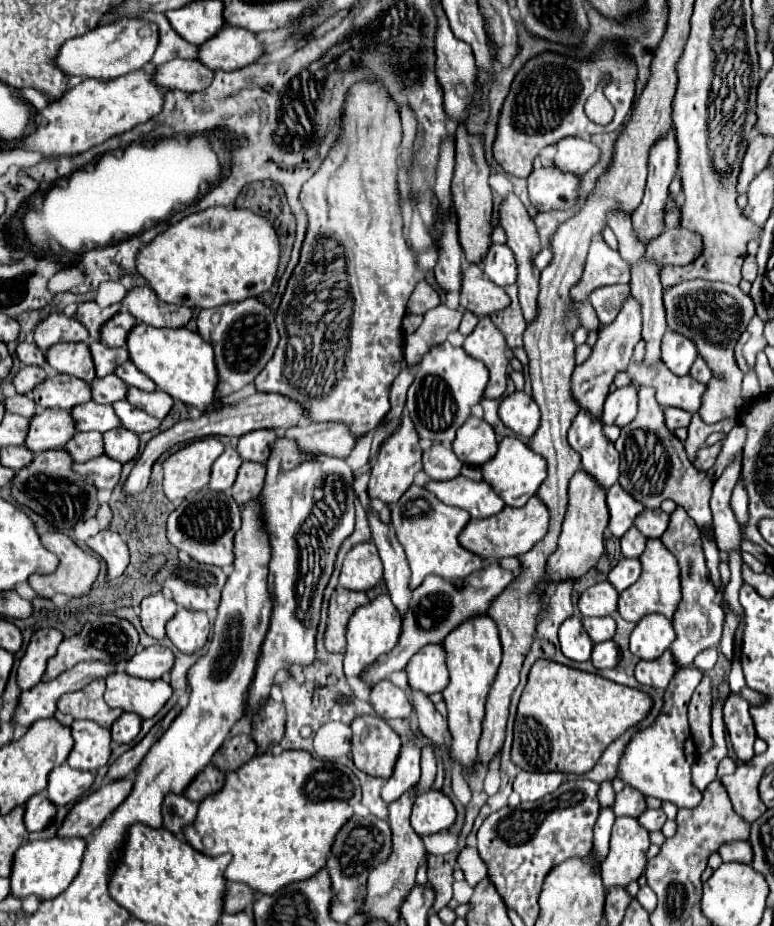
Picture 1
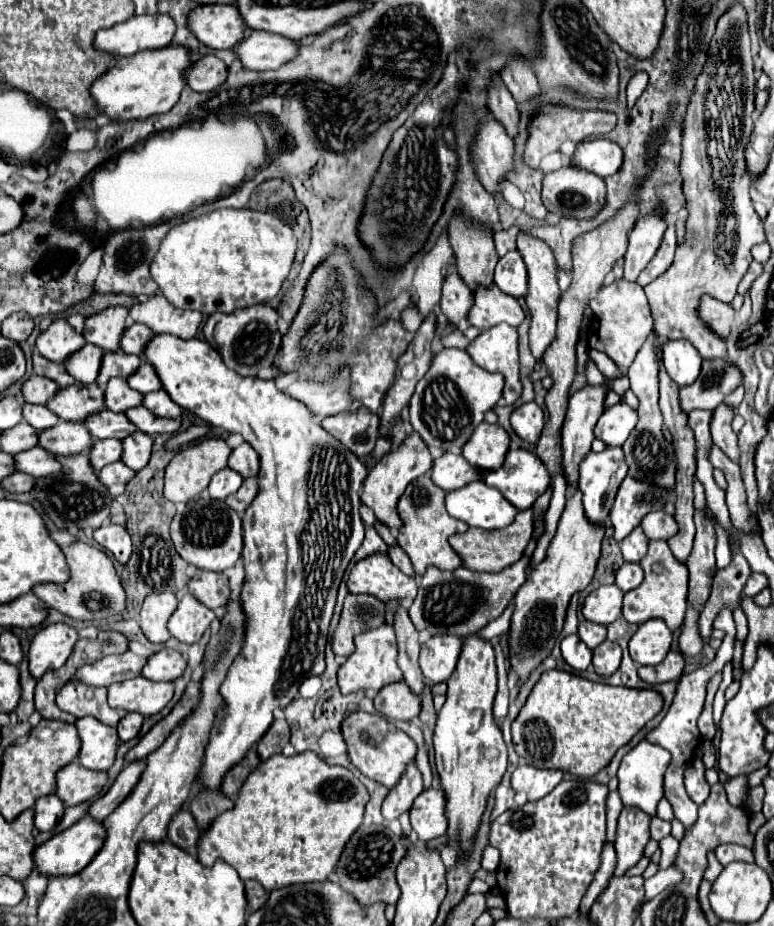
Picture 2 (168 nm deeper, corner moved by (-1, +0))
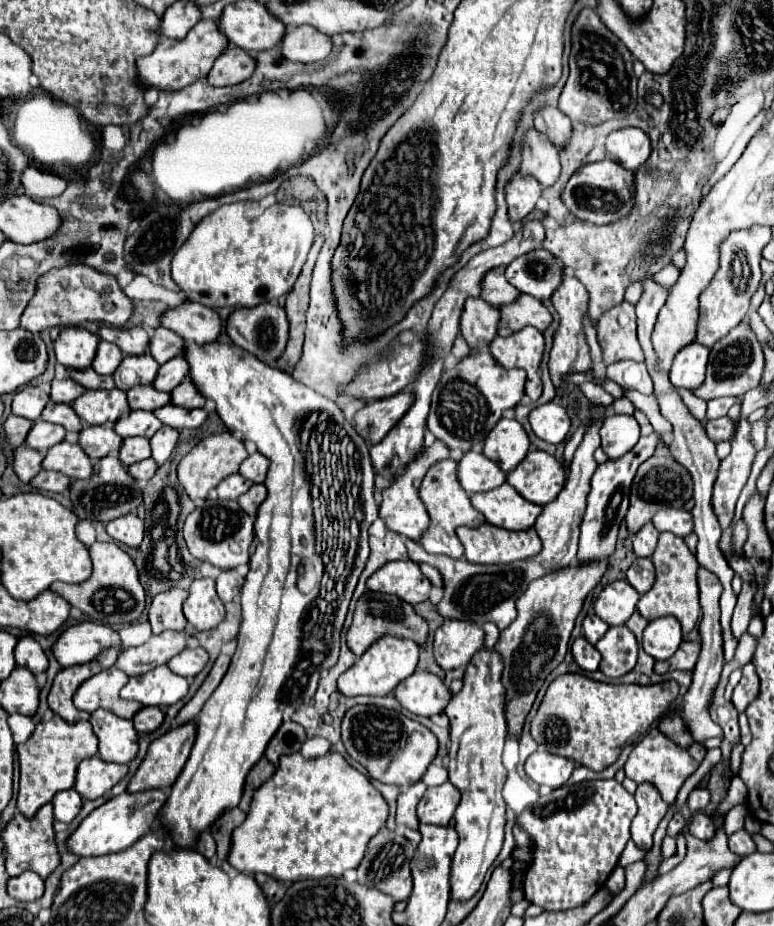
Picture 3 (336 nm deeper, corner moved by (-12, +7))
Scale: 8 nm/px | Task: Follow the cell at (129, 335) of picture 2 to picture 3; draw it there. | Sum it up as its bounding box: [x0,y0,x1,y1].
[150,327,186,365]

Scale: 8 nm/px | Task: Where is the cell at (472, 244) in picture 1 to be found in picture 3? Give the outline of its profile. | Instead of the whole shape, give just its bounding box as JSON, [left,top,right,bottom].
[482,267,518,307]

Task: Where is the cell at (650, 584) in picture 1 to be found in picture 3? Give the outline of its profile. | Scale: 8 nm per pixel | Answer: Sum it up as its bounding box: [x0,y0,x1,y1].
[638,533,700,633]

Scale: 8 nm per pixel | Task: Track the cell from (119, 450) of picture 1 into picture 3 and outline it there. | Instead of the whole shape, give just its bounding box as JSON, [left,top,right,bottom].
[150,427,178,465]

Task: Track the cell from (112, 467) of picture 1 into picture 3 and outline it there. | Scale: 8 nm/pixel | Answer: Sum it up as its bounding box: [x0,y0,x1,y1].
[128,459,158,481]

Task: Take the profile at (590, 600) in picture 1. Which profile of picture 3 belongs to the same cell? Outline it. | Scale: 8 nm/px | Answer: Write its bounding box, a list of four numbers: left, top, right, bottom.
[594,579,638,627]

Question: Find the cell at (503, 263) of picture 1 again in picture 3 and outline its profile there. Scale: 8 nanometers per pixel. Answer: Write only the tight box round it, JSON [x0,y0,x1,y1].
[506,249,564,299]

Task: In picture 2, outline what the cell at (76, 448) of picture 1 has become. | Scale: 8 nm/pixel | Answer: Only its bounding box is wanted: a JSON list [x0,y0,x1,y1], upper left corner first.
[89,440,121,472]

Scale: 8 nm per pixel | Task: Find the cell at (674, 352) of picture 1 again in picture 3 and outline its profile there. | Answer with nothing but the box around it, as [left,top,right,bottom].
[670,343,708,389]

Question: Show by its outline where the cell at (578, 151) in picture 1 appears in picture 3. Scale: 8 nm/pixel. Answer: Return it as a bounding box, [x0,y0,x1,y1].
[606,127,652,169]

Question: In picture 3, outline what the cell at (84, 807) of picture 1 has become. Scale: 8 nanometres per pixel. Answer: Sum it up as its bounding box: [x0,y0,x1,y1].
[128,721,196,793]

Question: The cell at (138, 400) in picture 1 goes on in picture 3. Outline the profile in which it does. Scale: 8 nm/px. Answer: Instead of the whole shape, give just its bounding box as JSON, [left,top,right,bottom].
[172,377,206,409]

